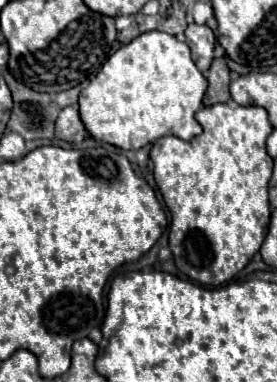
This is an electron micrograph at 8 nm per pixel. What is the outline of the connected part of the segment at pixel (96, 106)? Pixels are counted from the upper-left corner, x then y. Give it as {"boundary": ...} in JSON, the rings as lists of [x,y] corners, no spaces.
{"boundary":[[[148,31],[122,45],[92,83],[80,91],[80,119],[96,141],[124,151],[140,149],[164,135],[190,141],[202,133],[194,113],[202,105],[206,87],[208,83],[194,65],[186,43],[162,31]]]}

